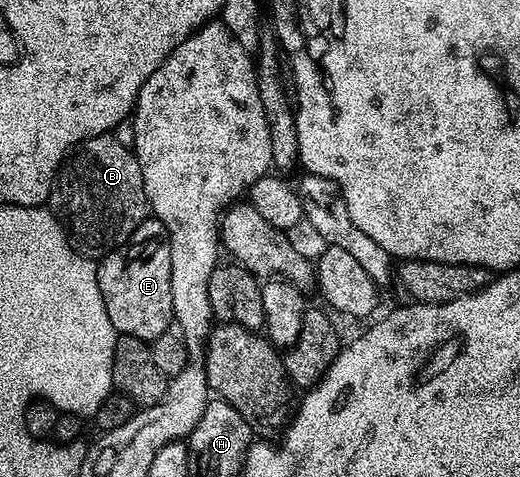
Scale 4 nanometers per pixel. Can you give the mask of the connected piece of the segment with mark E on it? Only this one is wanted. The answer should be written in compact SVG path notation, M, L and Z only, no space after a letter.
M144 219L123 246L97 263L97 280L107 305L107 317L111 317L118 335L152 341L170 330L175 319L171 301L171 241L163 221Z

